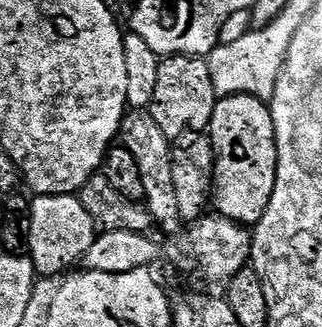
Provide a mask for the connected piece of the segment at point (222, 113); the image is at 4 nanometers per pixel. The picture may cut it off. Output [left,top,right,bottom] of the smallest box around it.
[209,95,279,225]

